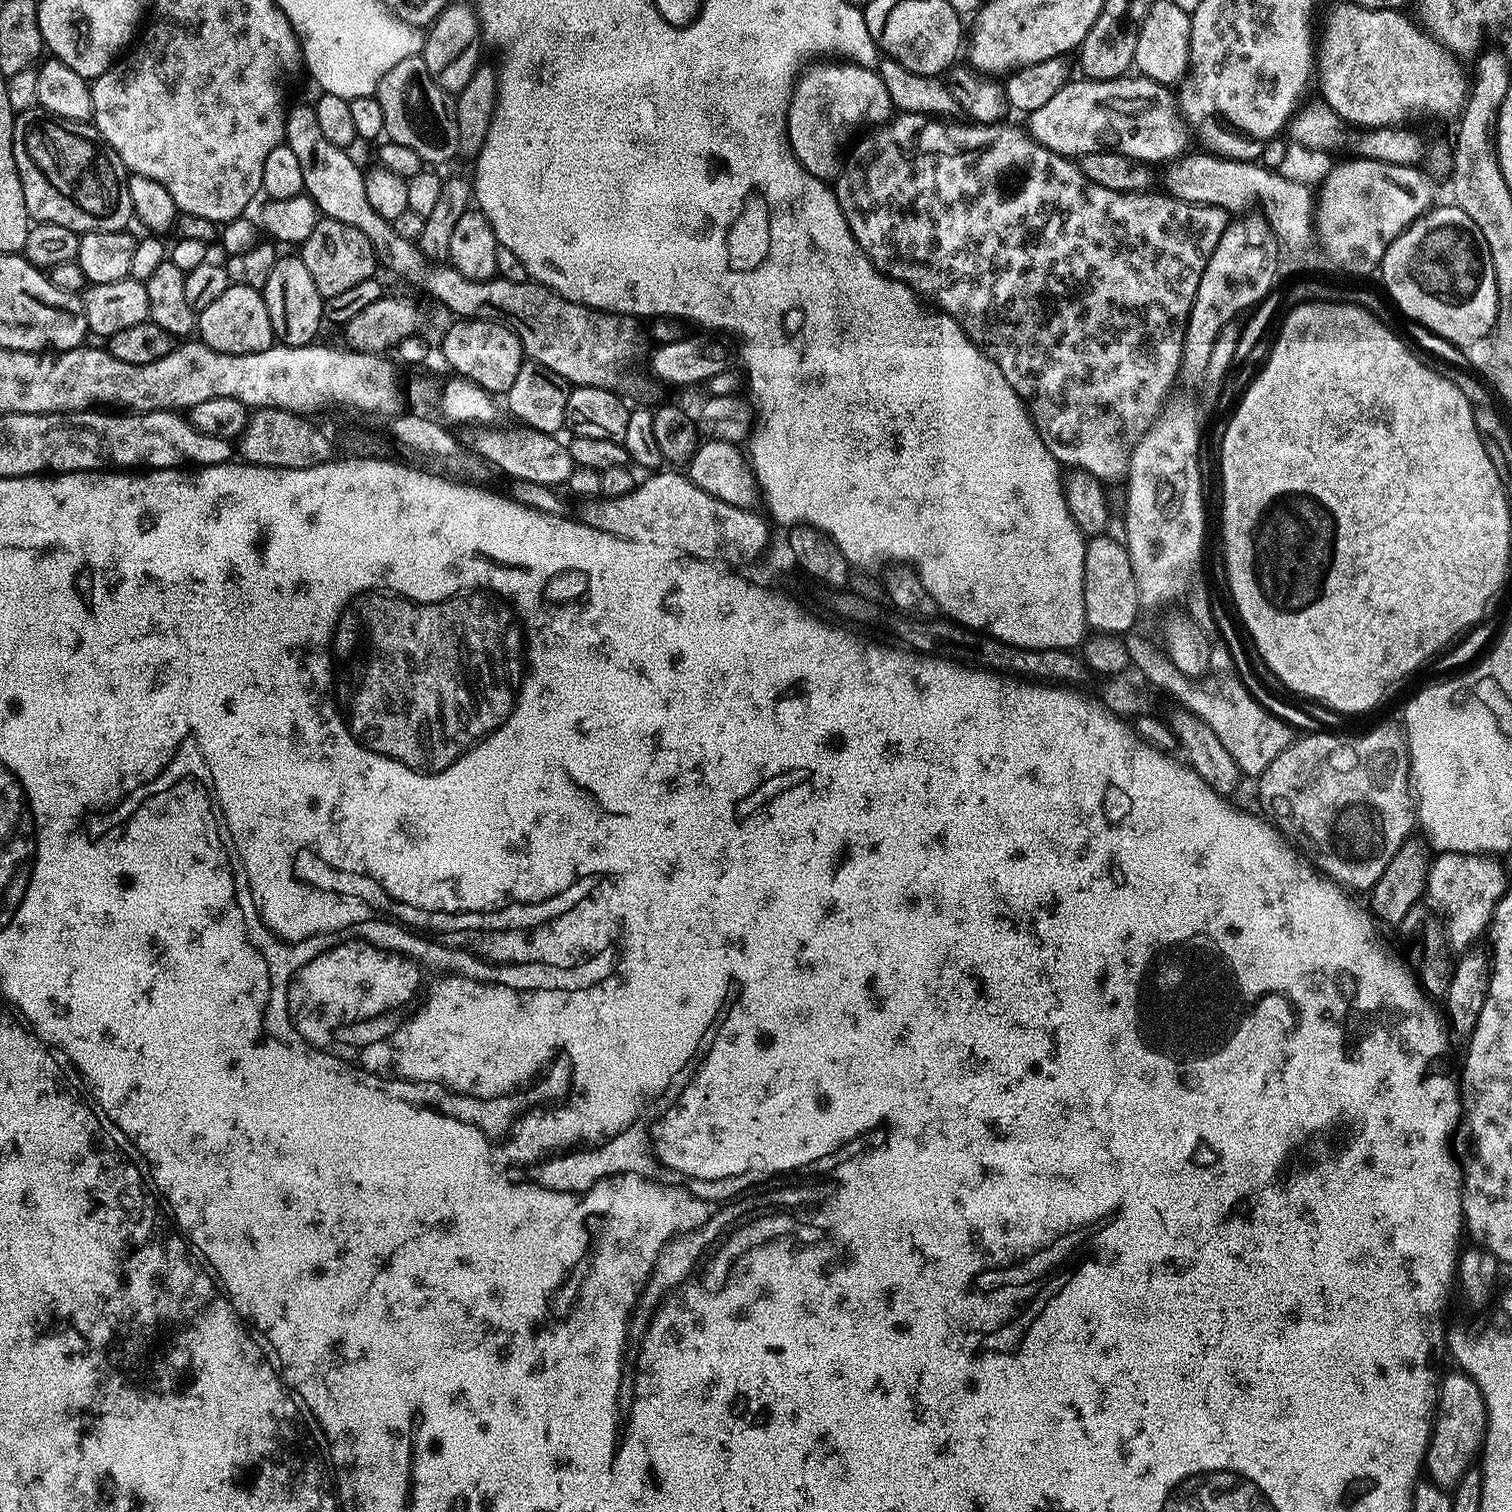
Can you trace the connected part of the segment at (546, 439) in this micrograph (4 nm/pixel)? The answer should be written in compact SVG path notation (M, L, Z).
M464 426L458 432L458 440L467 451L475 452L497 473L505 472L508 478L526 478L526 482L538 482L549 486L567 485L574 467L567 443L553 433L515 426L516 428L494 428L496 426Z

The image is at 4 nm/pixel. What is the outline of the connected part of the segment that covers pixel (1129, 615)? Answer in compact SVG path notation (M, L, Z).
M1096 534L1084 545L1084 605L1088 628L1100 634L1128 634L1137 626L1136 615L1142 609L1140 591L1134 578L1134 570L1130 566L1127 547L1119 539L1111 540L1108 534Z

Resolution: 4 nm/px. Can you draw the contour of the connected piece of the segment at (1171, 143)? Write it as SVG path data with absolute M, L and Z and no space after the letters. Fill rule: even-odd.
M1126 74L1110 80L1070 80L1045 105L1027 115L1029 137L1059 156L1079 158L1086 153L1114 152L1143 164L1165 163L1176 159L1184 151L1184 131L1176 98L1164 84L1142 75Z

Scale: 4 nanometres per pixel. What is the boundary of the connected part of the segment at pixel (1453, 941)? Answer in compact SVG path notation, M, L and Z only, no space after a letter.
M1443 852L1433 859L1426 890L1446 908L1446 929L1451 947L1467 949L1483 931L1487 931L1497 902L1510 886L1499 860L1491 853L1476 852Z

